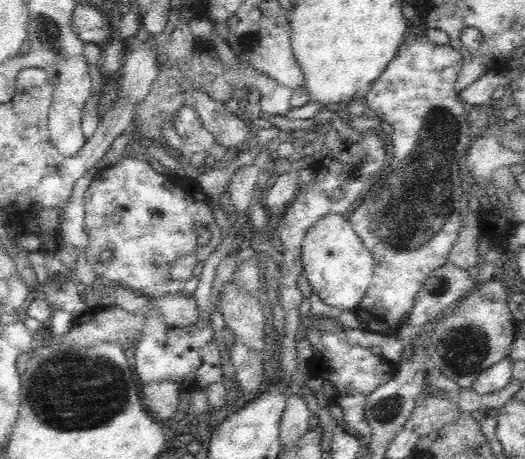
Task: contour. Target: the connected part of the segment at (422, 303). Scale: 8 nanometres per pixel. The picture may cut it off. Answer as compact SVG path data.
M452 262L438 267L422 284L405 323L423 327L438 320L472 284L468 272L458 269Z

